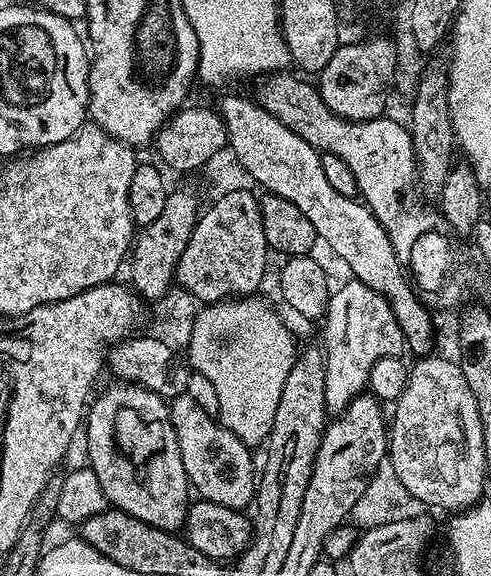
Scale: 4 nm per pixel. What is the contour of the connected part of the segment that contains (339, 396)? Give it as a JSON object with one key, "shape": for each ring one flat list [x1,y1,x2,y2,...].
{"shape":[[349,279,346,285,341,285,332,290,329,294,329,306,325,312,323,318,323,326,325,325,325,330,322,331,320,340,323,342,323,348,325,351,325,386,323,387,323,399,325,400,325,411,326,414,336,415,342,413,353,400,357,397,362,396,366,392,367,386,369,384,369,376,371,375,371,367,375,367,375,363,379,363,379,359,387,359,388,357,399,357,406,352,407,346,405,343,405,336,403,331,399,327,399,323,395,319,395,315,391,311,389,306,389,301,383,295,379,295,379,291,371,291,371,287,367,287,367,283,358,281,356,279]]}

